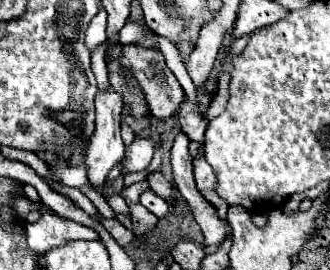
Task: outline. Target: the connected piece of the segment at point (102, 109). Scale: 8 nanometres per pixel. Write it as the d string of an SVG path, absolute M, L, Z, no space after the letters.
M112 85L96 93L96 131L90 139L90 183L104 185L110 169L124 157L124 143L120 137L120 111L124 95Z

